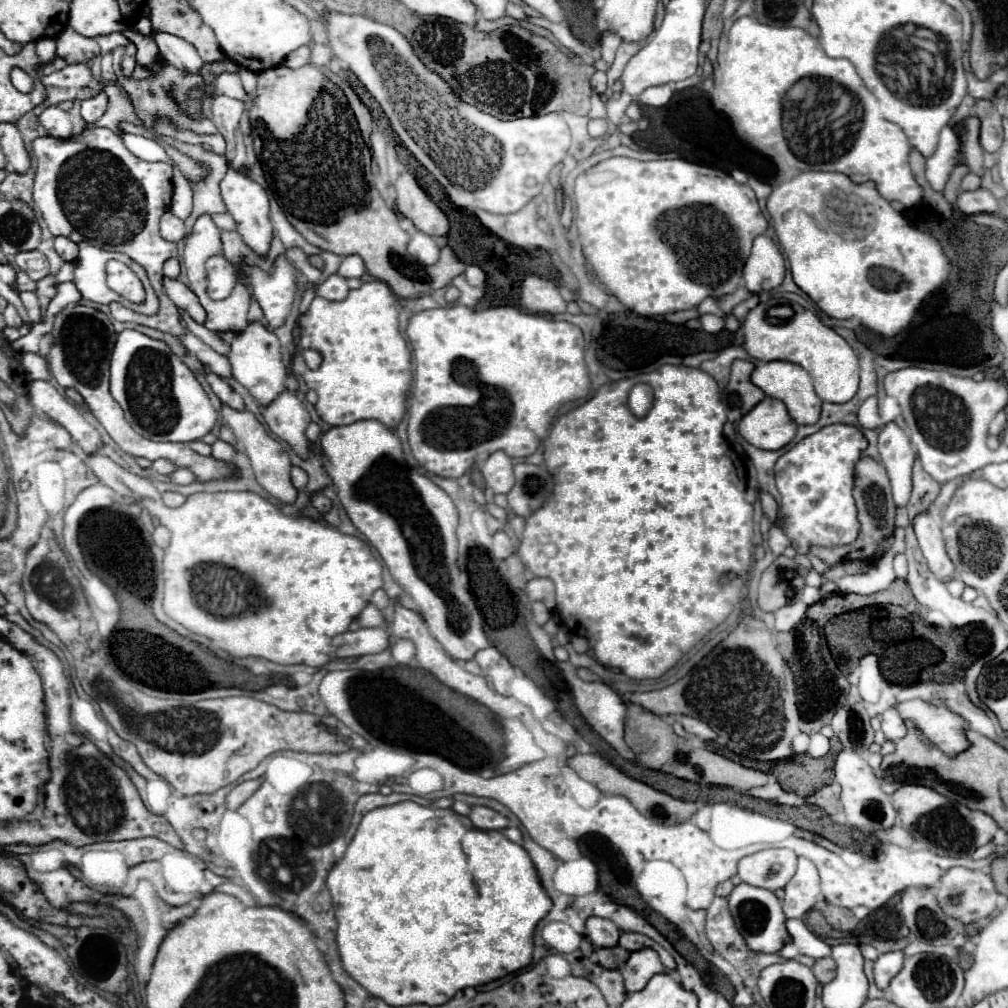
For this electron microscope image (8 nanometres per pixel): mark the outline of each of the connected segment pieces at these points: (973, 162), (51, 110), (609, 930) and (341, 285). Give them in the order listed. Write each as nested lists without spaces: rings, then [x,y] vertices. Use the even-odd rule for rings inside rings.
[[[968,117],[964,119],[964,131],[960,135],[962,139],[962,155],[966,165],[982,175],[984,173],[984,149],[978,145],[978,119],[976,117]]]
[[[46,107],[40,115],[40,123],[42,127],[48,131],[50,137],[58,137],[58,139],[70,139],[72,137],[72,121],[70,115],[66,111],[62,111],[60,107]]]
[[[590,917],[586,921],[586,935],[594,943],[594,947],[614,947],[618,945],[620,929],[610,919]]]
[[[330,275],[320,287],[318,287],[318,295],[328,299],[328,301],[342,301],[348,295],[348,281],[340,275]]]

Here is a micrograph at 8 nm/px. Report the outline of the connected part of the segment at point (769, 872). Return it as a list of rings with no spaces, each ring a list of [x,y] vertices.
[[[764,849],[738,863],[740,879],[768,891],[782,889],[794,875],[796,855],[790,849]]]

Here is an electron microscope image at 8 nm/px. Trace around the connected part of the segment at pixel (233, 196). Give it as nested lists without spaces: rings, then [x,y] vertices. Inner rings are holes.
[[[228,167],[224,179],[220,181],[220,191],[222,191],[222,197],[224,197],[224,203],[226,203],[228,213],[238,223],[238,233],[244,237],[244,241],[258,255],[266,255],[266,251],[270,247],[270,241],[272,241],[272,223],[270,223],[270,217],[268,217],[270,205],[268,205],[266,191],[256,181],[252,181],[250,177],[234,171],[232,167]]]

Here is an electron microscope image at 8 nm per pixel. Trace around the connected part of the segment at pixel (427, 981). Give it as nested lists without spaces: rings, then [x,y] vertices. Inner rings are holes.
[[[402,801],[388,807],[378,807],[370,813],[366,813],[356,829],[356,835],[352,843],[348,845],[344,857],[334,865],[334,869],[328,875],[328,891],[334,901],[338,931],[336,941],[342,957],[342,965],[346,973],[356,979],[364,989],[368,989],[374,997],[380,997],[388,1005],[404,1007],[414,1003],[424,1005],[444,1005],[448,1003],[458,991],[466,987],[476,987],[490,983],[494,979],[500,979],[508,973],[514,973],[518,969],[524,969],[532,961],[532,947],[534,947],[534,929],[540,919],[546,917],[546,913],[552,909],[552,899],[544,891],[538,873],[534,869],[534,863],[530,861],[530,855],[524,851],[522,845],[512,843],[504,837],[500,831],[482,831],[472,825],[472,821],[464,815],[454,813],[452,809],[436,809],[436,807],[424,807],[414,801]]]

